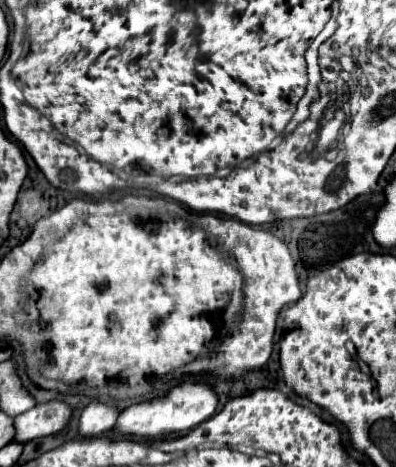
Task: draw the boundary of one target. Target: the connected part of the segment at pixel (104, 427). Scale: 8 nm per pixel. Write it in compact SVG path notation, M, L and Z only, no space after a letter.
M92 401L80 415L80 435L100 435L116 425L120 409L112 403Z

